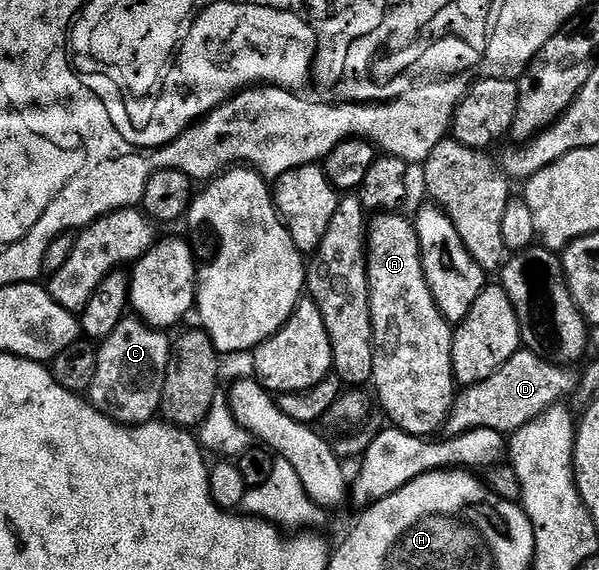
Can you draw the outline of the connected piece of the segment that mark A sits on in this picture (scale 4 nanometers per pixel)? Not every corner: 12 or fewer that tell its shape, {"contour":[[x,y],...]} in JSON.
{"contour":[[414,221],[366,227],[375,394],[394,429],[446,427],[453,326]]}

